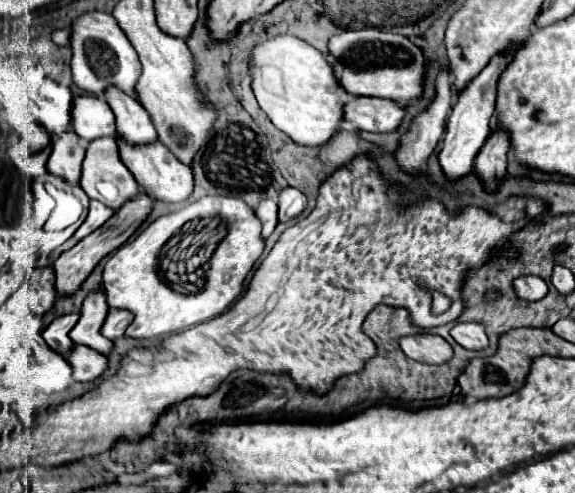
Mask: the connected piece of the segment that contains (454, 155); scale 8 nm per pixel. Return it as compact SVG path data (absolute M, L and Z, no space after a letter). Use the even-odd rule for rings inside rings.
M494 56L494 60L490 60L490 64L482 70L482 74L478 74L460 92L458 102L452 106L452 114L448 116L448 124L446 124L446 136L442 140L442 150L438 154L440 166L448 174L448 178L458 178L472 170L474 156L478 154L478 150L482 148L482 144L486 142L486 138L490 134L490 118L494 114L494 104L496 104L496 96L498 96L496 94L498 80L512 58L514 56L506 56L506 60L502 60L502 56Z

